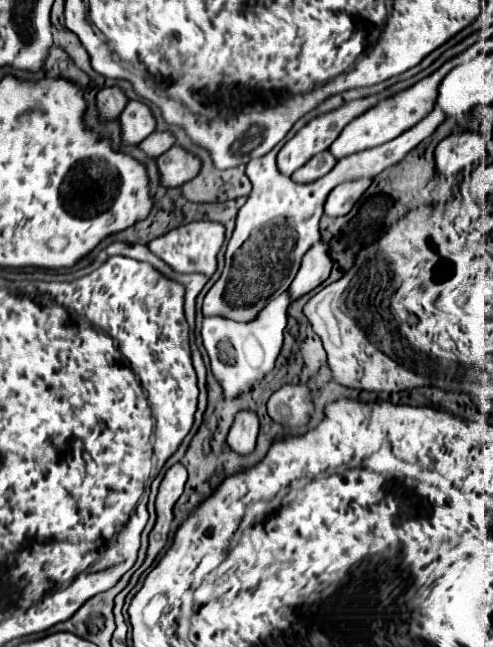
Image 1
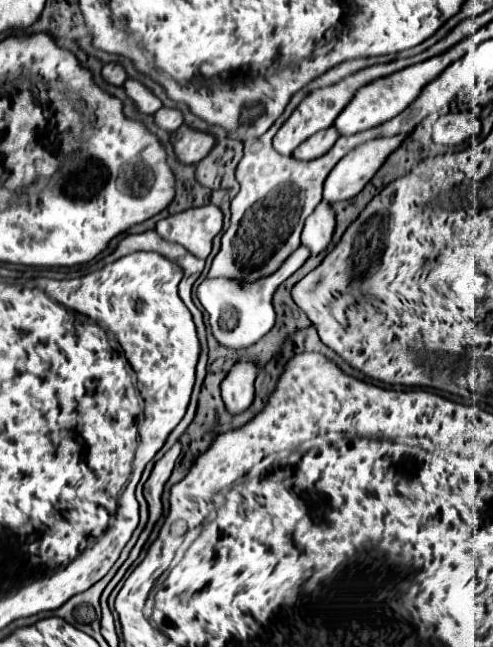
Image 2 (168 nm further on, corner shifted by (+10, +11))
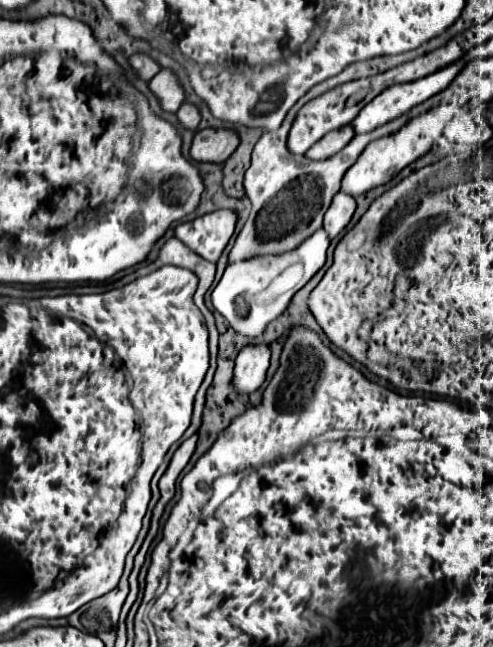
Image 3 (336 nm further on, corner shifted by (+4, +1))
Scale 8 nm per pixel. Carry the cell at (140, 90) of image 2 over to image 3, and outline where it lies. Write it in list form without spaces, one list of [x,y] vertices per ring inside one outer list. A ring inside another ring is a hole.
[[[160,70],[148,82],[148,88],[158,98],[164,112],[176,112],[184,102],[184,90],[180,88],[176,76],[170,70]]]

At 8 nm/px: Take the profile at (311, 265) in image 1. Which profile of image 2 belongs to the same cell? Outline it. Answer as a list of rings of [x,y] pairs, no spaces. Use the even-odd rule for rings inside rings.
[[[322,200],[312,216],[306,220],[304,232],[302,232],[302,244],[306,244],[312,250],[312,256],[322,252],[332,238],[336,224],[336,216],[332,216],[332,204]]]

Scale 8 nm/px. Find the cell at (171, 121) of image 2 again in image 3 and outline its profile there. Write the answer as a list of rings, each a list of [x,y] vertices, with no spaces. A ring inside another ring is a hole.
[[[182,104],[180,110],[176,112],[180,124],[188,130],[196,130],[198,128],[198,122],[200,122],[200,114],[198,114],[198,108],[192,106],[192,104]]]

